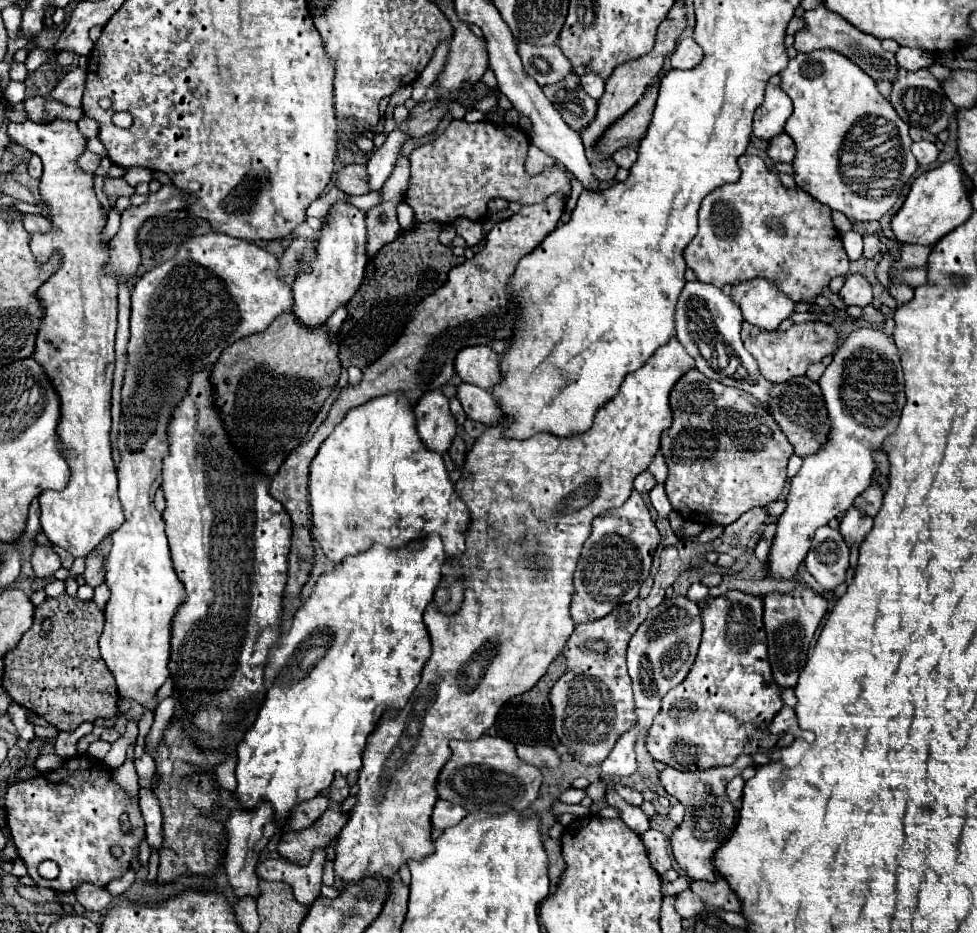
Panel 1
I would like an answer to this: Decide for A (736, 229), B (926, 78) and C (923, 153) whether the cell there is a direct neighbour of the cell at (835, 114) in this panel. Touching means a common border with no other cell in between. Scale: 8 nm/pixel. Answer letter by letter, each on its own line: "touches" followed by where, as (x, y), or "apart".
A: touches (815, 198)
B: touches (897, 113)
C: touches (913, 154)

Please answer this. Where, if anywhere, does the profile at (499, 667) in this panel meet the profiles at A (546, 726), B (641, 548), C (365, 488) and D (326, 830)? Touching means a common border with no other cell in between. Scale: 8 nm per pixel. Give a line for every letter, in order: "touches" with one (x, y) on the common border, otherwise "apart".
A: touches (526, 691)
B: touches (581, 550)
C: touches (468, 523)
D: touches (344, 825)

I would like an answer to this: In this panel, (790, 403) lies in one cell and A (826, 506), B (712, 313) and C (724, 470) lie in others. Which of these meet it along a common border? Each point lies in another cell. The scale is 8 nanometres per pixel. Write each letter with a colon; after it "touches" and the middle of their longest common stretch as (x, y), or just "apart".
A: touches (828, 420)
B: touches (770, 396)
C: touches (781, 431)

